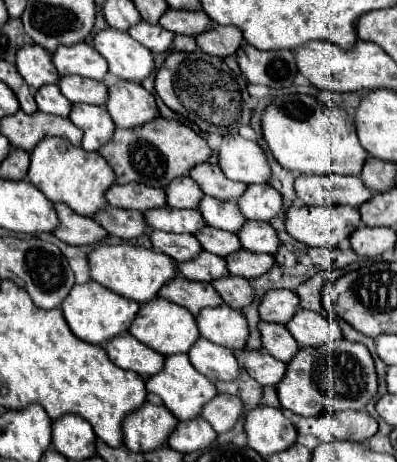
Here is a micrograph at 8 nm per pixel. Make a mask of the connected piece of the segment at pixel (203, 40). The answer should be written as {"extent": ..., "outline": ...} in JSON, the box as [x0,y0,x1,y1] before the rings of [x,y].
{"extent":[196,27,242,57],"outline":[[[214,27],[206,33],[200,33],[196,37],[196,43],[202,51],[216,55],[216,57],[228,57],[238,51],[238,45],[242,43],[242,31],[238,27]]]}

